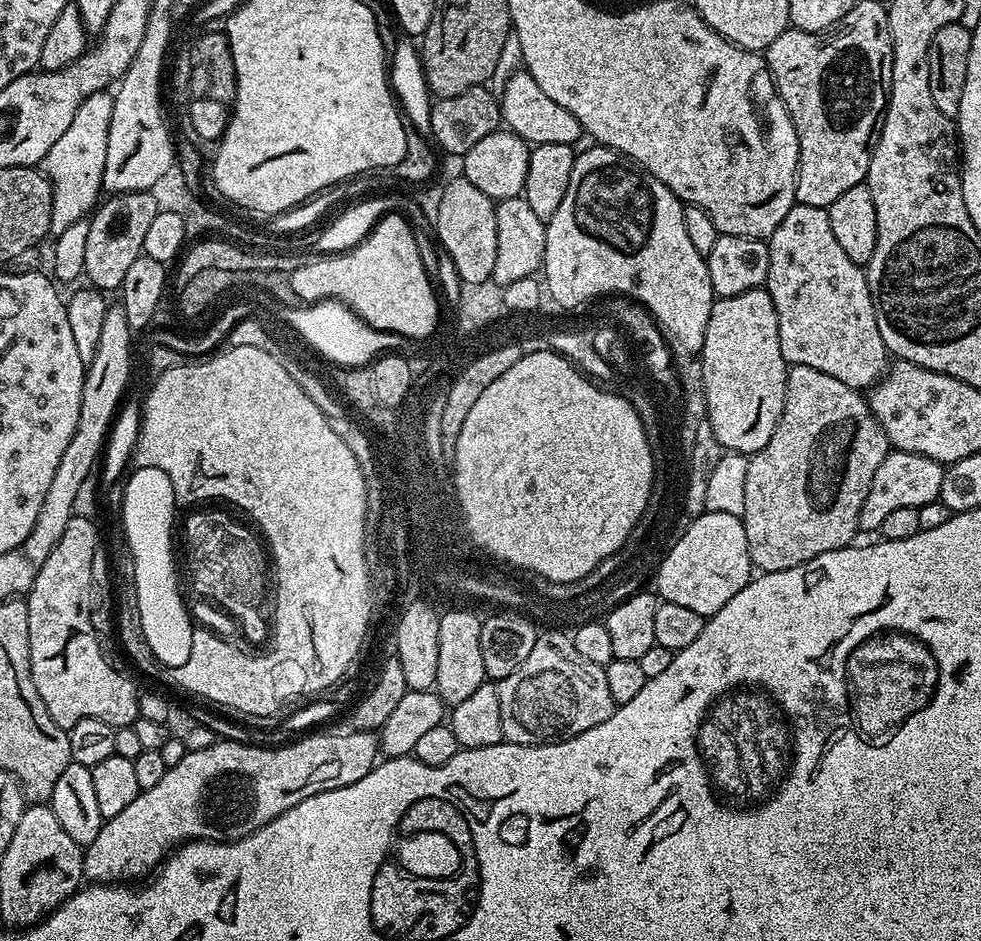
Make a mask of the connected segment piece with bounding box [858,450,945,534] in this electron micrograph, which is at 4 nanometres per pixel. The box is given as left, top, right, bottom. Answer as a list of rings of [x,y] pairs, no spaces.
[[[889,451],[874,474],[874,482],[870,482],[870,494],[866,494],[866,502],[862,502],[862,514],[858,514],[859,531],[879,533],[882,522],[893,510],[899,510],[902,506],[921,508],[939,500],[944,469],[945,465],[922,454]]]

